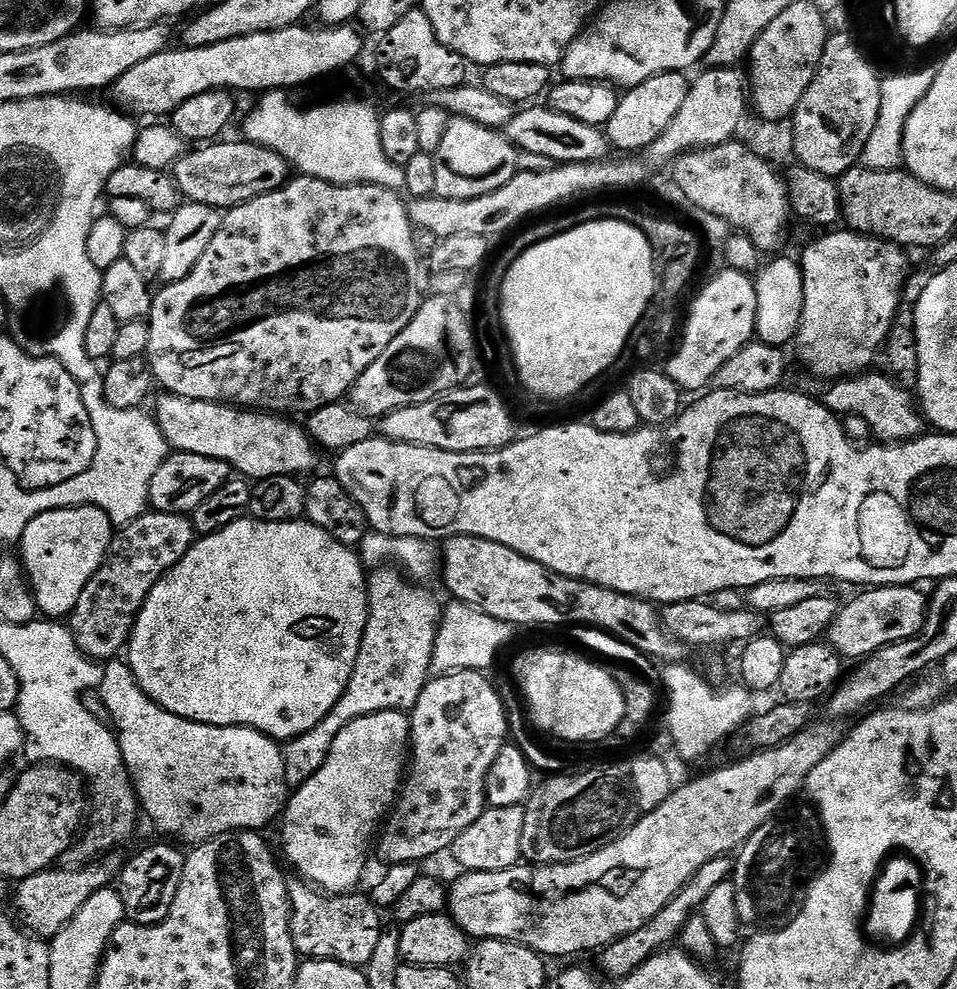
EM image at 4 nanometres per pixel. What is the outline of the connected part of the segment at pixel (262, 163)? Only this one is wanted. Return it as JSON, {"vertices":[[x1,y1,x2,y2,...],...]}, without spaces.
{"vertices":[[243,138,219,142,204,142,193,150,185,151,170,169,177,193,185,201,205,204,217,210,227,210,250,202,267,192,287,184,290,165,287,160,266,146,258,146]]}

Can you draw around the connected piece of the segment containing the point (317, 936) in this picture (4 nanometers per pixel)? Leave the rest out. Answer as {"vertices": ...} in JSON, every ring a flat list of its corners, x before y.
{"vertices":[[307,882,289,883,288,899,292,906,292,937,296,951,301,957,313,960,337,960,339,964,349,964,352,968,363,969,374,958,374,950,382,935,380,928,381,909,372,903,367,895,325,894]]}

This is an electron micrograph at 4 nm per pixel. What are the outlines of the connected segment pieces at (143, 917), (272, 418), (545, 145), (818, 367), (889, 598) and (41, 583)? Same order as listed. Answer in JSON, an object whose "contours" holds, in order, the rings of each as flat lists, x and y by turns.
{"contours":[[[164,843,168,844,152,844,149,846,149,848,142,849,141,852,137,854,137,856,132,856,129,858,129,860,127,857,127,859,123,861,118,877,118,891,120,897,122,898,122,906,124,907,125,917,127,917,127,919,133,924,161,924,161,922,164,921,164,919,166,919,170,914,170,906,174,906,174,894,178,894,178,886,182,882,182,870,184,869,185,853,183,851,179,852,179,850,175,848,175,846,177,847,175,843]],[[171,394,161,395,156,404,154,419,160,425,162,434,175,451,202,454,206,458,218,458,229,464,241,477,253,481,265,480,271,476,296,476,308,472,316,464,318,449,303,427,291,424,291,419,280,414,269,414,245,410,227,404,212,404,208,400,191,400]],[[524,106,513,111,510,122,502,129,517,150,526,154,542,154,542,158,550,158,556,164,609,159,610,145,601,129,586,126,586,122,578,122,578,118,569,118,567,114,558,114,558,110,547,106,532,107,536,106]],[[840,230,820,234,824,236,806,245,804,253,798,256,804,275,804,309,794,344,800,347,801,362,814,375,825,376,828,382,863,373,877,363,884,339,896,321,896,313,900,311,900,295,904,292,904,279,908,276,909,253,901,245,861,236,851,230,836,231]],[[893,586,891,588,868,588,861,596,856,596,848,605,841,607,834,622,828,627,827,643,848,662,863,662,873,656,878,650,890,646,894,642,906,642,914,638,924,629,924,623,928,618,927,595,920,593,921,589,916,586]],[[91,506,55,508,46,514,38,514,38,518,34,518,30,522,30,526,26,526,18,545,18,556,23,563,24,573,28,576,28,583,32,586,36,607,45,617,71,617,78,598,82,598,82,590,86,590,86,582,90,582,90,578,94,578,98,566,102,566,113,535,112,520,102,509]]]}

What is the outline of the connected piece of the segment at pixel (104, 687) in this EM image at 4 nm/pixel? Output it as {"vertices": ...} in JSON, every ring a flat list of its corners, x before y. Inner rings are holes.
{"vertices":[[123,659,107,661,103,669,99,691,106,710,110,710,111,727,120,743,143,815,152,819,158,831,168,835,165,837,185,840,188,846,195,846,227,832,264,830,275,816,277,819,283,813,290,789,286,782,284,750,277,741,253,728,223,728,170,714,145,694,132,667]]}

